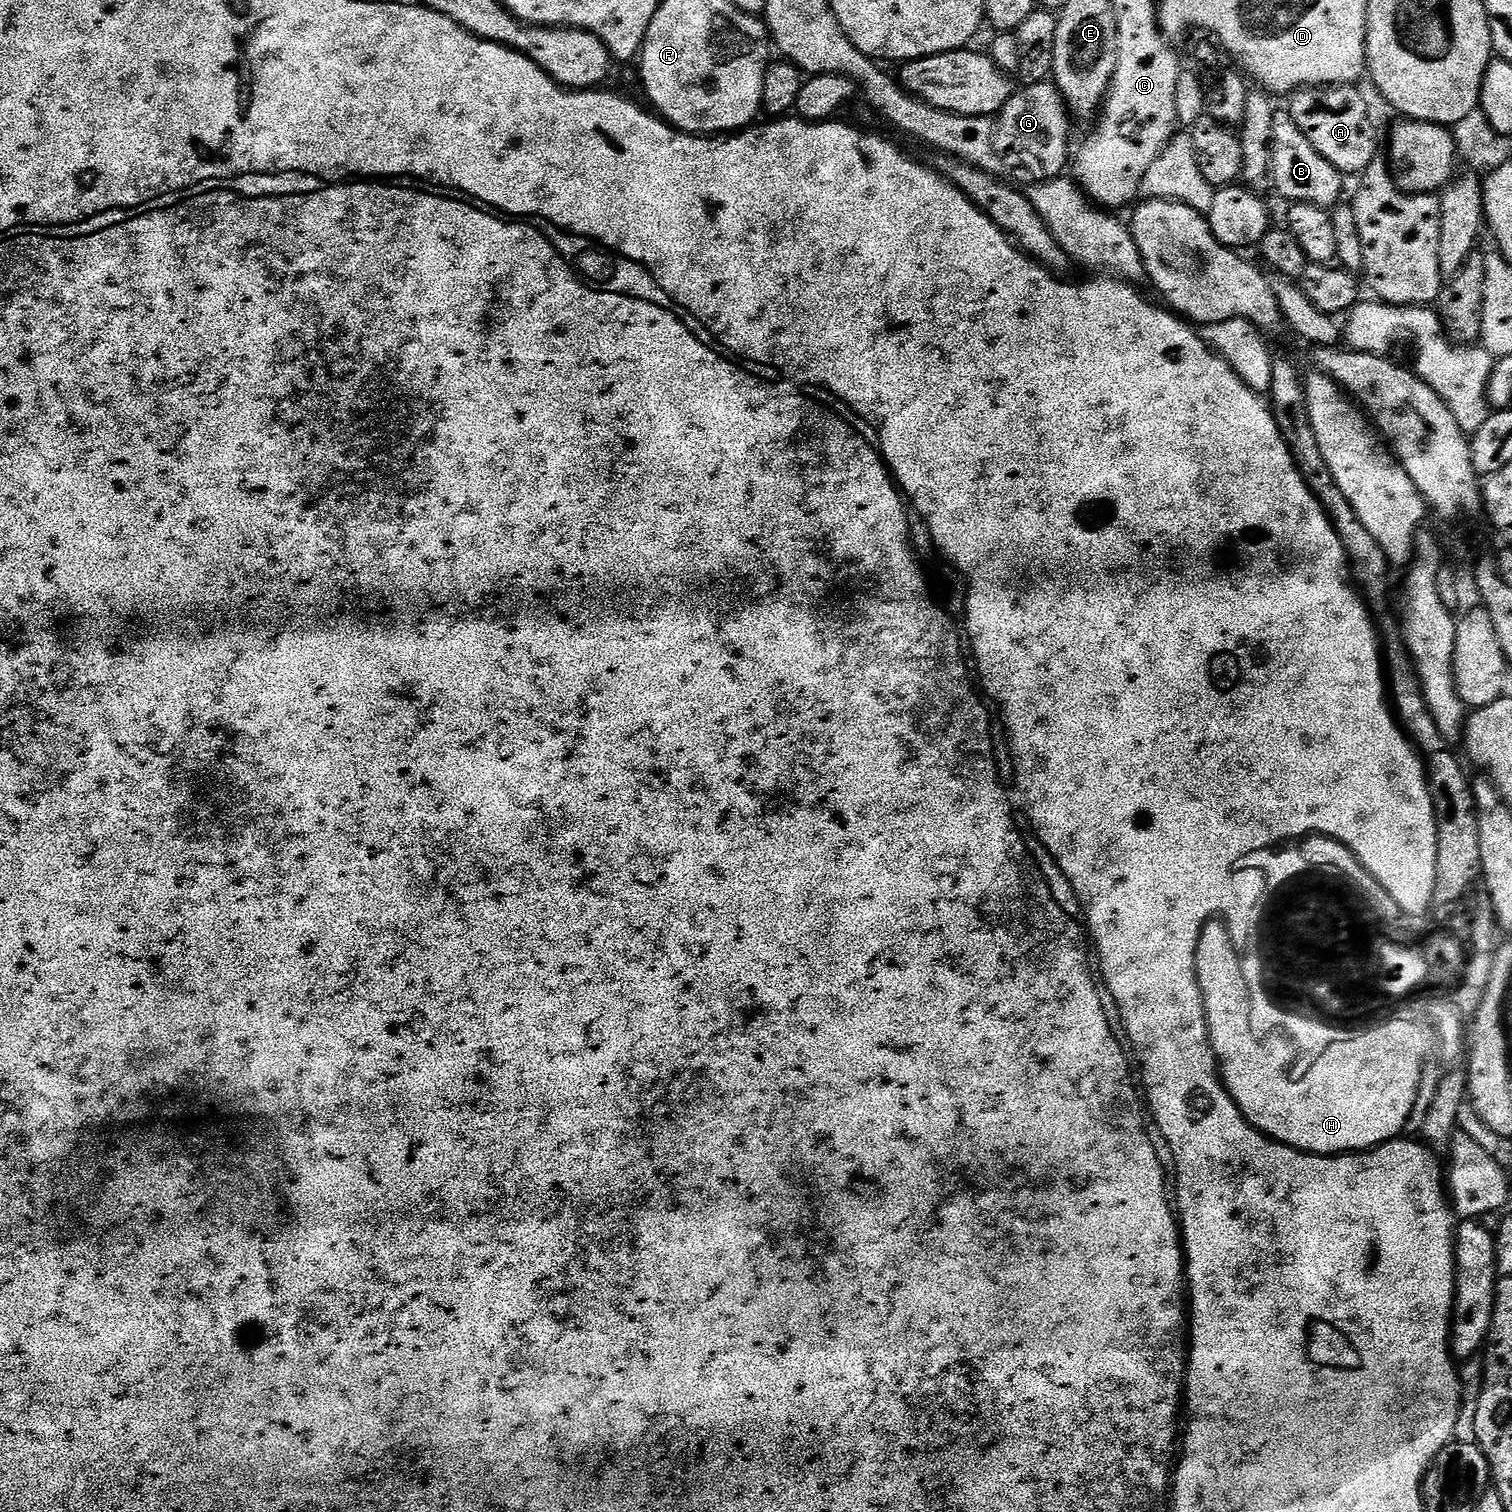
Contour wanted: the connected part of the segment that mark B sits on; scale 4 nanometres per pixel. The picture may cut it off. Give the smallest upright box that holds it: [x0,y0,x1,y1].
[1271,110,1345,209]

